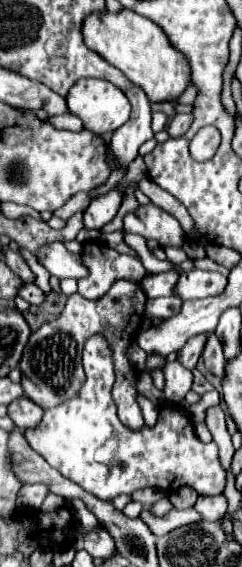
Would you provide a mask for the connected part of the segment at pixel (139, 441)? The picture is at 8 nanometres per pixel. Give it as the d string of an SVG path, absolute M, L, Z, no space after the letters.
M95 335L85 343L83 367L85 367L87 381L83 383L79 395L59 407L45 411L43 425L39 425L39 429L25 431L25 439L29 441L29 445L51 467L59 469L67 479L75 481L89 493L95 493L95 497L101 497L103 501L111 501L113 497L117 497L121 493L129 495L129 493L133 493L137 489L145 489L145 487L159 489L165 495L171 495L181 487L191 487L199 495L219 495L223 491L225 477L223 477L223 467L219 465L219 459L217 459L217 445L199 441L199 437L193 431L191 419L179 405L163 403L159 409L155 427L143 425L143 429L133 431L119 421L117 407L111 399L111 387L115 382L114 363L111 359L111 351L107 347L107 341L103 337Z

